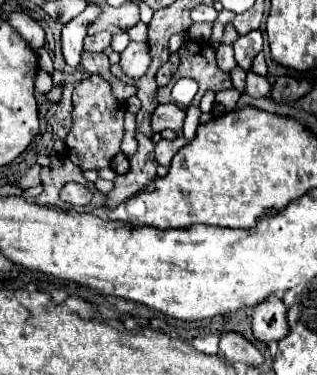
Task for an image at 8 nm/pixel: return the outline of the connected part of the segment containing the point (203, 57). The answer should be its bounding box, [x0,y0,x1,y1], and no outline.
[158,40,232,106]

